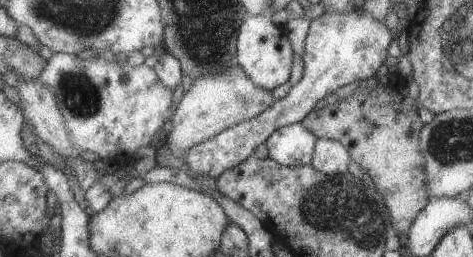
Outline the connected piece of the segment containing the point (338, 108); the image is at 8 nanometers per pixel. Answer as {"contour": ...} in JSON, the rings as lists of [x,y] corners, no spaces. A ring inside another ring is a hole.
{"contour":[[[397,72],[362,80],[351,96],[339,99],[334,105],[314,108],[301,122],[317,139],[341,142],[349,151],[350,158],[361,166],[365,174],[370,174],[401,240],[407,238],[417,214],[430,201],[421,156],[424,123],[418,113],[419,101],[409,94],[407,82],[407,78]]]}

